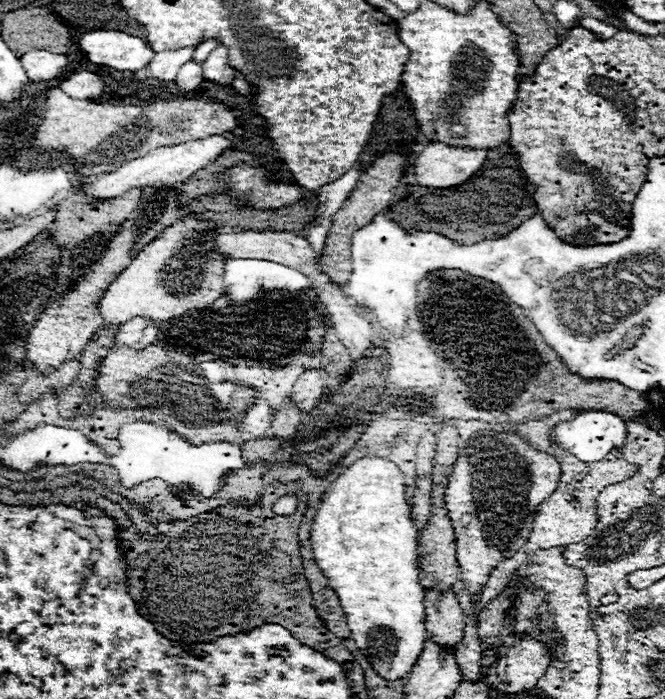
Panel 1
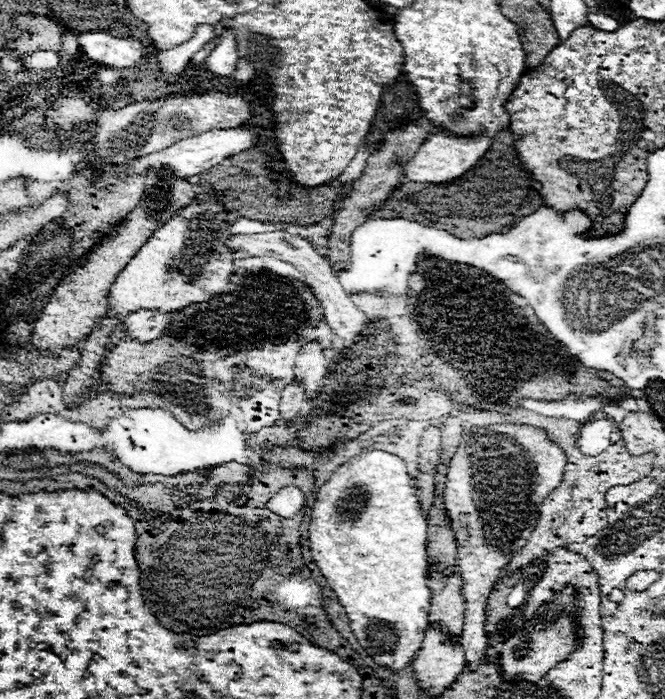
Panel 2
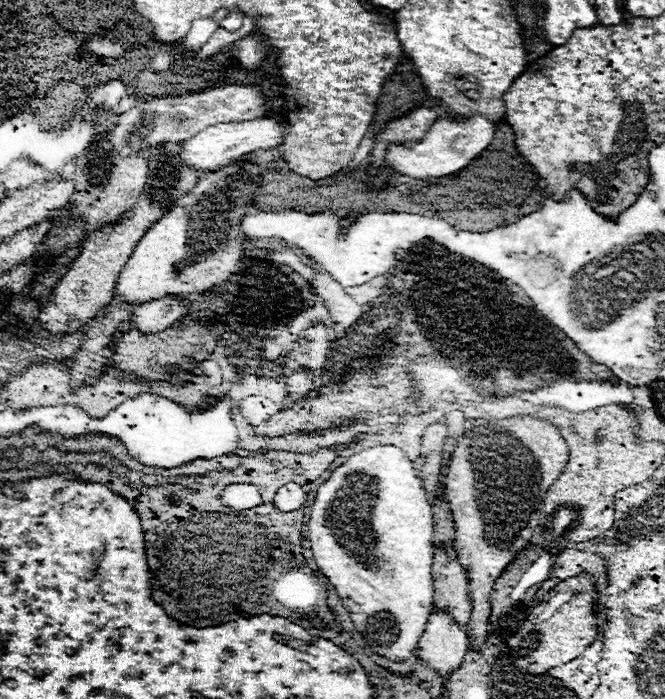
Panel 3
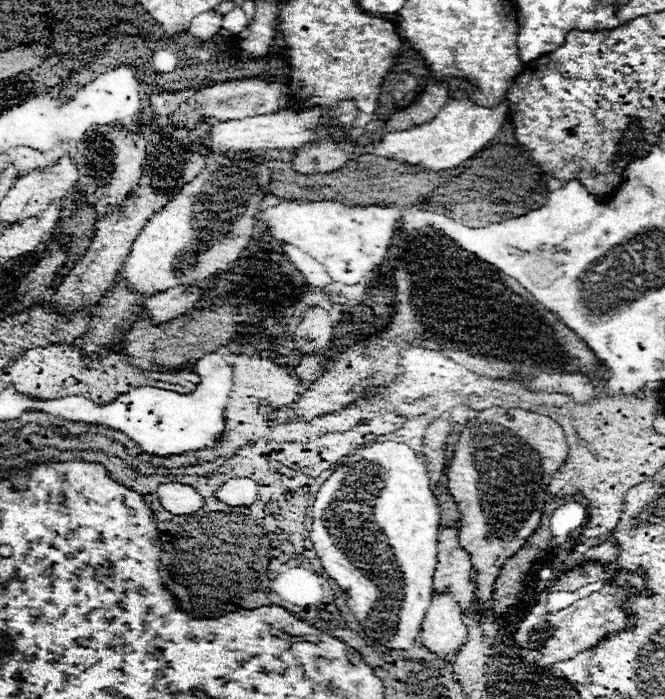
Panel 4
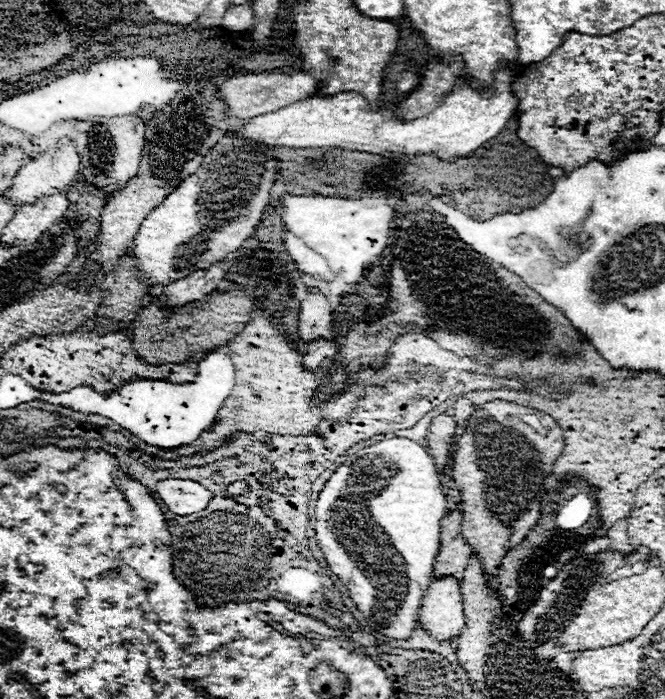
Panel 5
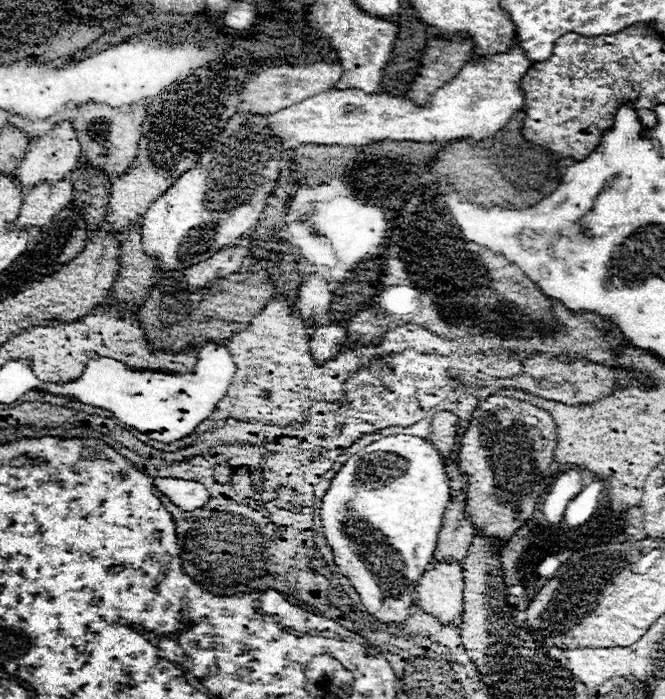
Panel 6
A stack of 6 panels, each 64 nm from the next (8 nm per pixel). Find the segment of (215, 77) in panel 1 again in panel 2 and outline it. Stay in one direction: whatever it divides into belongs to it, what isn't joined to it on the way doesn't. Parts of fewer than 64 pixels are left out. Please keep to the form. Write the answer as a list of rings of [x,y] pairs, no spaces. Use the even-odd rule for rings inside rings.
[[[230,34],[230,36],[220,38],[220,44],[204,60],[204,66],[210,74],[228,78],[236,70],[236,62],[238,62],[238,56],[236,56],[236,48],[234,48],[234,36]]]

